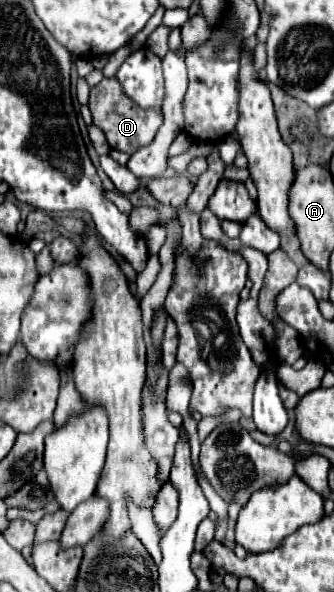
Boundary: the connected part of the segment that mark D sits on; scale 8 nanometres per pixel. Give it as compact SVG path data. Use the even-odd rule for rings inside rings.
M116 77L112 79L102 79L98 85L94 85L90 89L90 99L88 99L88 107L90 107L90 113L92 113L92 121L94 125L98 125L110 147L116 149L116 151L122 151L122 153L128 153L132 155L134 151L138 151L138 147L150 143L150 139L154 139L156 135L156 129L162 125L162 109L160 107L140 107L136 105L120 87L120 83L116 81Z

